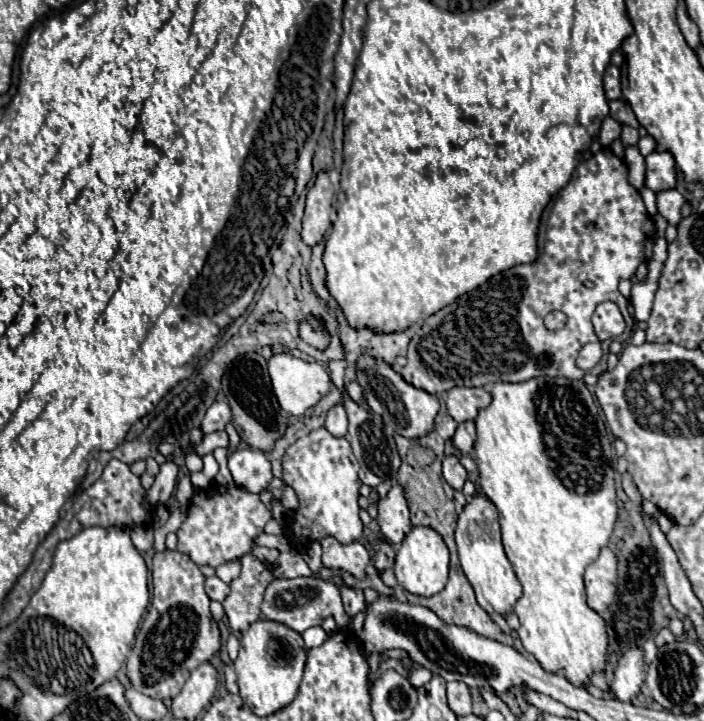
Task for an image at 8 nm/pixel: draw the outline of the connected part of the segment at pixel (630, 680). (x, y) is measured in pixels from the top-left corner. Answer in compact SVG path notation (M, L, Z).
M628 649L614 671L610 693L614 693L618 701L632 701L640 693L642 683L644 683L642 649Z

